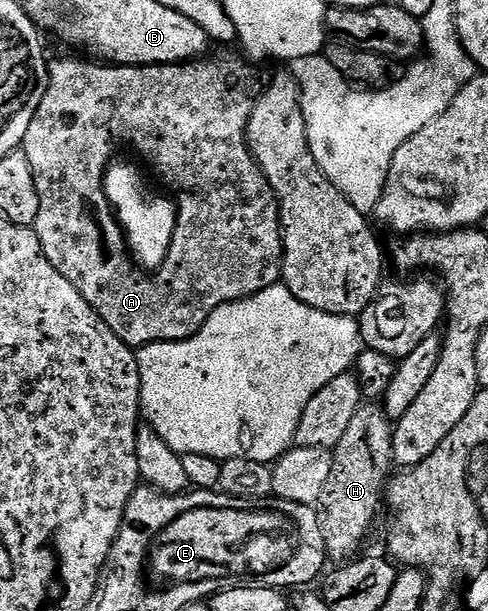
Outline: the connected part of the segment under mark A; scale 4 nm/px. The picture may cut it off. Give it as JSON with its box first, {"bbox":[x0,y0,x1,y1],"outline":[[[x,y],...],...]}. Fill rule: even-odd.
{"bbox":[21,53,284,349],"outline":[[[215,53],[207,54],[201,59],[191,59],[189,63],[158,63],[154,67],[123,67],[121,65],[102,65],[106,67],[97,67],[94,63],[80,63],[76,59],[58,59],[49,64],[48,78],[46,81],[46,90],[42,93],[42,104],[38,106],[38,112],[36,117],[32,121],[32,125],[28,127],[28,133],[24,137],[24,141],[21,145],[21,150],[25,151],[28,157],[28,165],[32,165],[32,177],[36,181],[36,193],[40,197],[40,213],[36,213],[36,221],[34,222],[33,229],[38,235],[40,245],[44,249],[44,253],[48,257],[48,261],[52,261],[52,265],[57,271],[64,277],[68,277],[68,281],[72,281],[72,285],[76,285],[76,289],[80,291],[92,305],[92,309],[101,317],[102,320],[108,325],[108,329],[112,329],[112,333],[116,333],[116,337],[120,337],[120,341],[124,341],[135,349],[141,349],[149,345],[149,343],[179,343],[185,339],[190,339],[199,329],[202,328],[208,321],[208,317],[212,317],[212,313],[216,313],[216,309],[220,309],[220,305],[225,303],[235,303],[241,299],[247,299],[252,297],[256,293],[260,293],[264,289],[269,287],[279,286],[282,277],[282,254],[284,252],[282,247],[282,216],[280,214],[280,204],[278,198],[274,196],[274,191],[270,187],[270,182],[266,180],[266,175],[260,168],[258,163],[254,159],[253,152],[250,151],[250,144],[246,139],[246,131],[248,129],[248,123],[250,121],[250,114],[254,108],[254,100],[256,98],[255,92],[250,92],[253,89],[254,83],[250,80],[250,71],[246,68],[248,66],[247,60],[243,58],[241,54],[238,55],[214,55]],[[118,146],[131,147],[140,158],[146,163],[151,163],[154,166],[154,171],[171,187],[173,198],[176,200],[176,206],[178,209],[178,224],[174,230],[174,236],[172,237],[172,245],[168,249],[166,260],[151,273],[149,270],[143,269],[132,258],[131,252],[128,250],[128,244],[126,242],[126,236],[110,206],[110,202],[106,200],[106,172],[111,166],[114,154],[118,151]]]}

